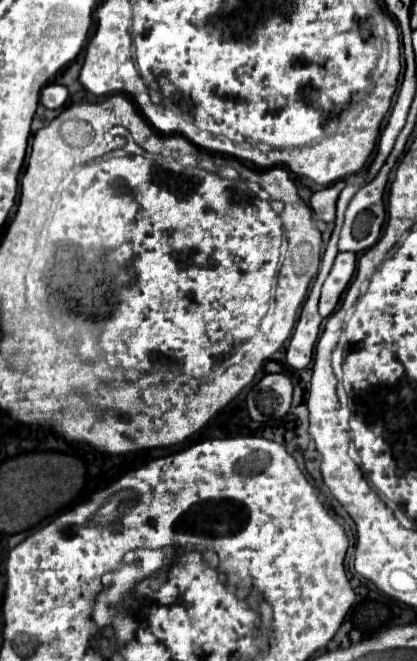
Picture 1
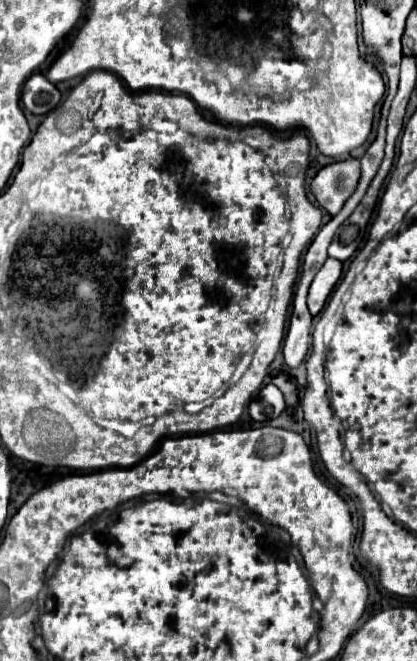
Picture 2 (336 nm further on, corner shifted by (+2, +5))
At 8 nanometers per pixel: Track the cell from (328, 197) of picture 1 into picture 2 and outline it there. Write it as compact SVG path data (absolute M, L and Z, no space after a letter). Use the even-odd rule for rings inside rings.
M339 161L323 167L315 179L311 181L311 193L315 195L317 203L329 211L331 215L337 215L341 209L341 203L345 203L345 197L353 193L359 179L359 161Z

